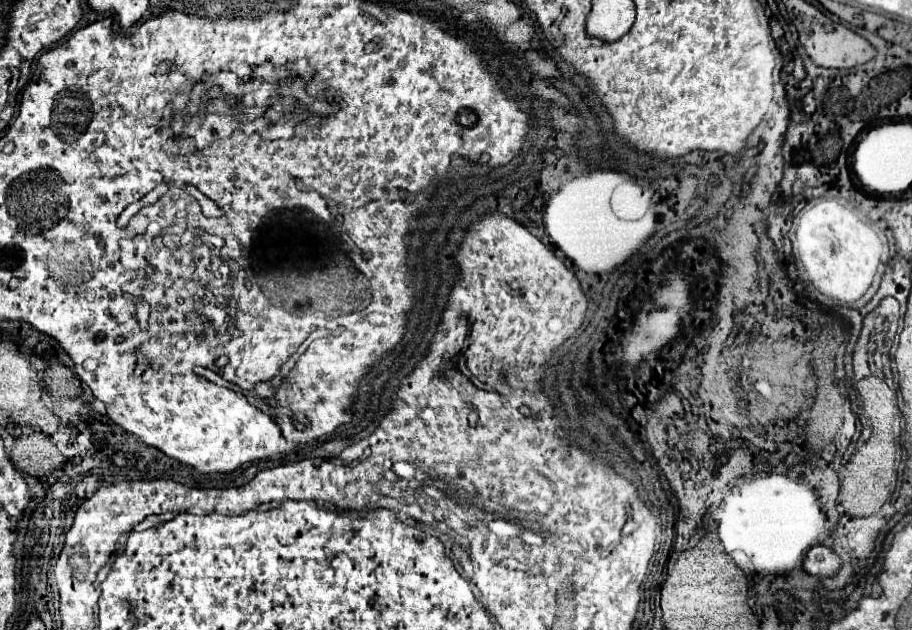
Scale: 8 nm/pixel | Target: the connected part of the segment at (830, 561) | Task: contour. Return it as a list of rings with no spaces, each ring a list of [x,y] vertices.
[[[813,546],[809,554],[805,554],[803,570],[807,574],[819,574],[819,576],[833,576],[839,570],[839,558],[833,550],[825,546]]]

